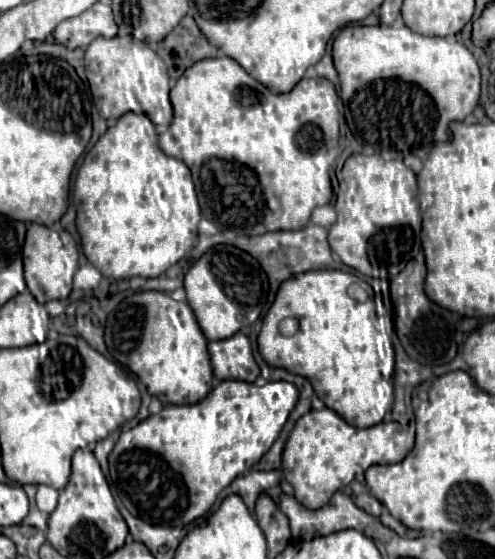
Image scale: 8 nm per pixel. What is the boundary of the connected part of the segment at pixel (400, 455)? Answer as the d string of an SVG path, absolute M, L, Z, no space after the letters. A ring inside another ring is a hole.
M323 408L323 410L311 410L305 416L301 416L285 444L283 450L283 474L287 478L287 482L293 486L295 490L295 498L311 510L317 510L321 506L325 506L331 496L341 490L343 486L347 486L352 480L359 482L364 481L364 474L371 465L395 464L401 462L405 456L412 450L415 443L415 424L411 430L403 430L401 424L397 422L381 422L369 428L353 428L349 426L337 412Z

